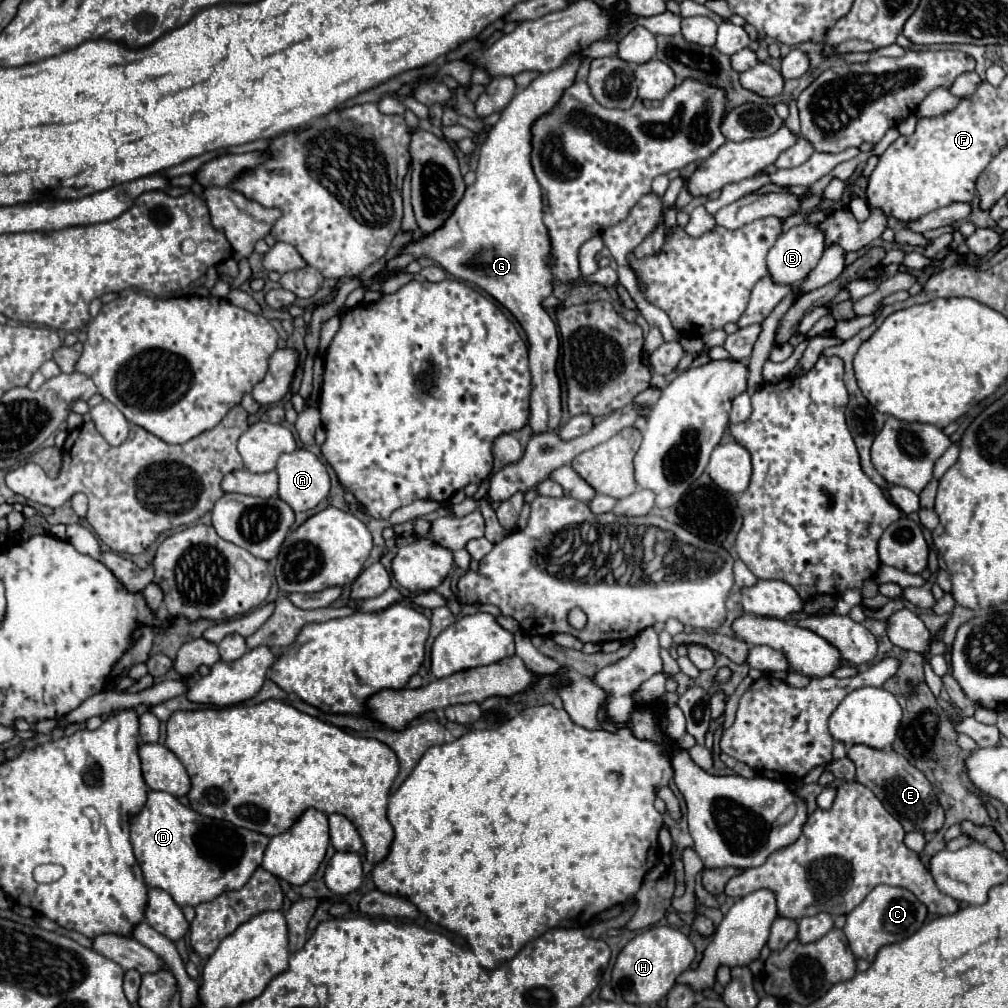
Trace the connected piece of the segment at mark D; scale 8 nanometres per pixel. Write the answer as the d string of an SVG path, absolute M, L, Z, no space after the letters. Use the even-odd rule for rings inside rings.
M150 791L144 809L132 817L130 823L130 843L142 867L146 885L152 889L162 889L170 893L178 905L190 907L212 901L226 891L242 889L250 875L260 867L268 841L270 837L262 833L202 817L170 793L162 791ZM220 859L240 861L230 867L222 867L224 863Z

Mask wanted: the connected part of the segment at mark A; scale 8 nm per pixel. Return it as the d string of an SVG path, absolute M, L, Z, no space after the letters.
M296 449L292 453L284 453L278 459L276 473L278 473L278 497L284 503L288 503L294 513L314 509L322 499L326 499L330 491L330 477L324 463L308 449Z

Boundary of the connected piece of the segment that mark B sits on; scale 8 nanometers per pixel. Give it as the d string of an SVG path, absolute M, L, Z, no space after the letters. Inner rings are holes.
M816 225L792 227L768 251L768 273L774 283L796 285L816 267L822 253L824 235Z

